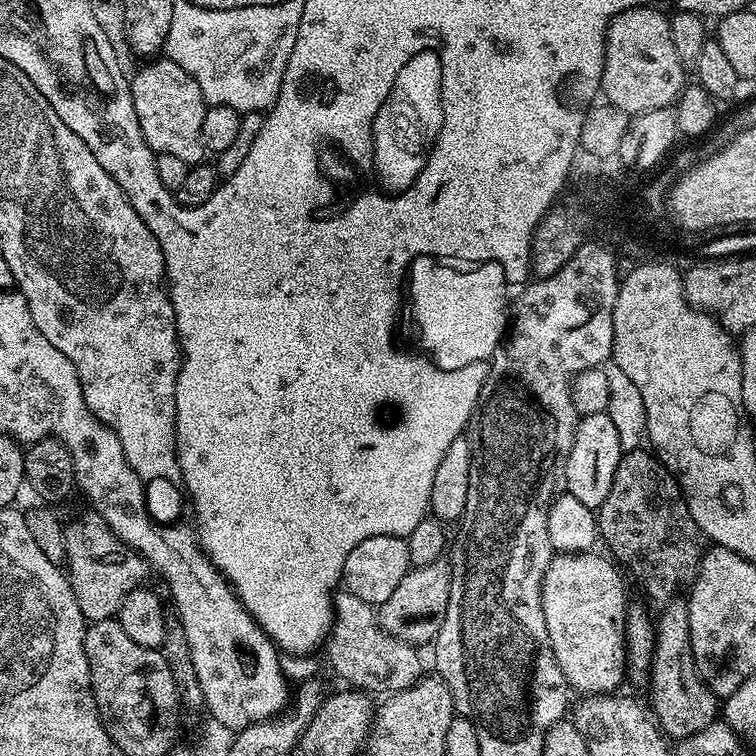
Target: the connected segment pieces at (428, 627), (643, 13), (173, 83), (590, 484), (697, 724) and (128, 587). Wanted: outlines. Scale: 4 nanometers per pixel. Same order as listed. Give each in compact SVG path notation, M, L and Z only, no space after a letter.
M441 558L426 566L409 567L406 578L398 582L394 594L379 605L378 623L392 636L404 640L407 644L421 646L431 645L436 639L438 630L442 630L442 622L446 618L446 602L450 594L449 561Z
M655 6L631 8L609 22L608 29L604 32L604 69L600 83L603 99L607 103L629 114L672 108L675 105L686 87L686 65L678 58L674 34L670 34L671 25L669 13L659 12Z
M156 58L141 64L144 65L136 73L131 73L130 83L134 114L138 114L142 138L146 138L156 156L171 154L173 158L182 158L182 162L190 166L201 163L206 156L202 146L202 118L206 105L202 90L198 90L198 82L194 82L182 66L167 58Z
M607 412L590 414L589 416L580 416L576 422L576 433L574 442L570 446L570 454L564 463L562 473L562 484L566 492L590 509L599 509L602 502L606 502L606 494L610 494L610 486L614 482L614 470L618 470L618 462L622 455L622 449L618 442L618 429L614 427L614 422L610 422Z
M676 598L663 605L659 611L660 620L658 616L654 624L656 629L656 650L652 656L652 667L650 669L650 677L652 676L650 712L665 737L679 742L685 740L688 736L693 736L695 732L702 730L717 719L718 697L705 686L704 679L698 674L698 670L694 666L694 654L690 646L690 614L688 613L687 603L683 599Z
M90 510L86 514L81 520L74 521L72 525L68 524L65 531L66 575L85 621L111 620L119 613L124 599L145 583L144 579L150 576L150 569L147 562L134 549L128 548L115 536L110 526L106 526L106 522L98 513Z

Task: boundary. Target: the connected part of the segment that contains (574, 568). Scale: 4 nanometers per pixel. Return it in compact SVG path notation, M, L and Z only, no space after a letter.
M594 553L553 555L542 578L542 618L546 618L546 634L550 634L554 658L562 666L569 689L577 688L583 694L612 694L626 677L625 577L607 555Z

